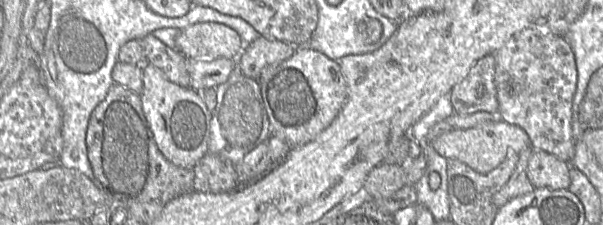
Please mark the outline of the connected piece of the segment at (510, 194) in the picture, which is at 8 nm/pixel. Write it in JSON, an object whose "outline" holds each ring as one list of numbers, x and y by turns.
{"outline":[[529,147,519,153,519,160,508,182,493,196,493,203,502,207,508,201,530,193,535,188,527,177,527,165,534,149]]}

